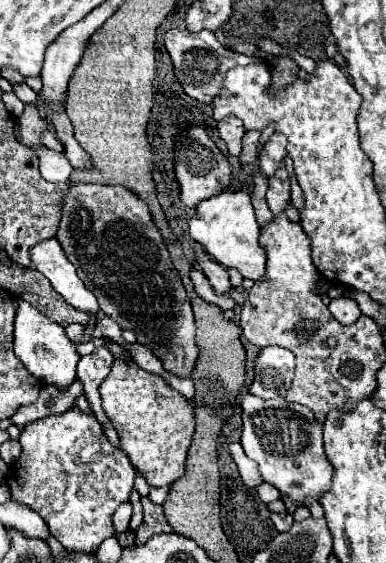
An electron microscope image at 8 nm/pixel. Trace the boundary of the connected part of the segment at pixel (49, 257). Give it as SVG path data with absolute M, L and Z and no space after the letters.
M56 237L38 243L34 247L34 251L30 251L30 253L32 253L32 267L38 269L44 277L48 277L52 287L72 307L82 309L82 311L92 311L92 313L98 311L96 297L80 281L74 265L68 261L68 257Z

